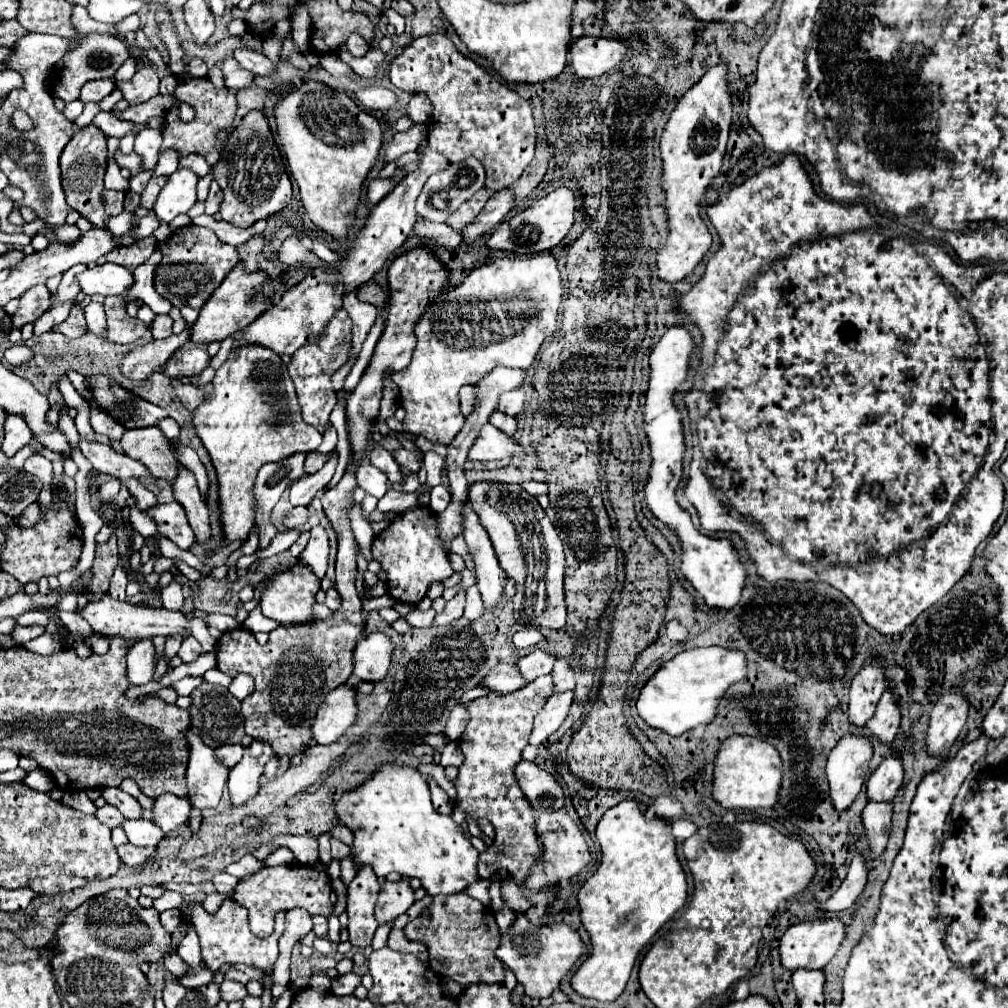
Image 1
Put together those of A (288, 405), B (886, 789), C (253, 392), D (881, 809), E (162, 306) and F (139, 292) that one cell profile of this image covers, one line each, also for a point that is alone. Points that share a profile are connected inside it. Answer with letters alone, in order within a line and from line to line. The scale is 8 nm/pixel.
A C
B
D
E F

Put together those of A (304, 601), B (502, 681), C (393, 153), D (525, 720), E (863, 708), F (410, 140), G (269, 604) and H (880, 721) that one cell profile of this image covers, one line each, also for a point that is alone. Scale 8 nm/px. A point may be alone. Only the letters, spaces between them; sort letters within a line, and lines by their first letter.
A G
B
C F
D
E
H

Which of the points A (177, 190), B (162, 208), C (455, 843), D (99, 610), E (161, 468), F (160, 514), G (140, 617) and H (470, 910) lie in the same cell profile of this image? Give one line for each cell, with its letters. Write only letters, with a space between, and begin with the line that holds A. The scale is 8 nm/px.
A B
C
D G
E
F
H

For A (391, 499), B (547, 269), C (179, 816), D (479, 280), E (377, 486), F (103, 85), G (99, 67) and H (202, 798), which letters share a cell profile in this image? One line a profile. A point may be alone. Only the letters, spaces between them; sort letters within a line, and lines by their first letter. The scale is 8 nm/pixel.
A
B D
C
E
F
G
H

